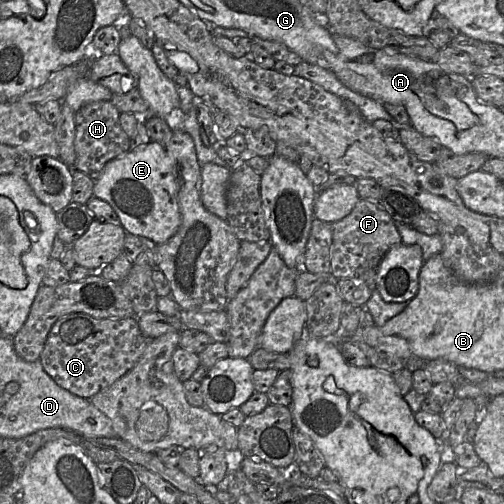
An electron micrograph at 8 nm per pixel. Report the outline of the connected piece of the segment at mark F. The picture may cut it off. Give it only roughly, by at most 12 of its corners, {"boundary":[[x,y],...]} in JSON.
{"boundary":[[360,199],[332,223],[336,279],[375,288],[402,243],[380,201]]}

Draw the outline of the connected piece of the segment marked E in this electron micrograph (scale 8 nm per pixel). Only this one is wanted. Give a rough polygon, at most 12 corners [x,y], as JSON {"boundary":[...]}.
{"boundary":[[153,140],[108,162],[93,194],[157,245],[181,225],[173,163]]}

